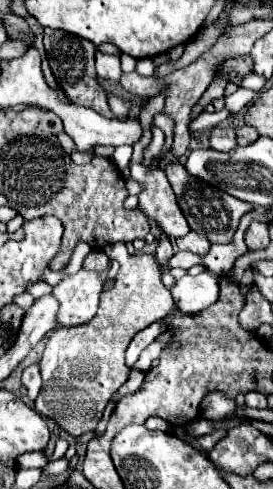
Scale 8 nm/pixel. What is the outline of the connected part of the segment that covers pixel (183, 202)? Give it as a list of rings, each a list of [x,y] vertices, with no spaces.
[[[169,161],[165,163],[165,173],[167,173],[167,179],[175,191],[175,197],[177,197],[177,203],[191,227],[191,231],[207,237],[211,243],[231,243],[233,241],[233,235],[239,227],[239,219],[243,213],[251,211],[253,207],[245,201],[239,201],[237,197],[201,181],[199,177],[193,177],[185,165],[181,165],[179,161]]]

